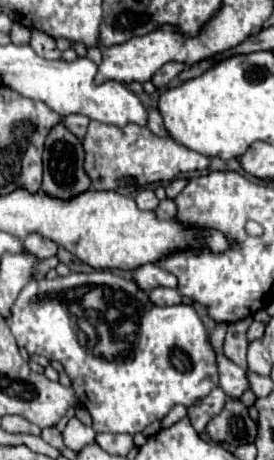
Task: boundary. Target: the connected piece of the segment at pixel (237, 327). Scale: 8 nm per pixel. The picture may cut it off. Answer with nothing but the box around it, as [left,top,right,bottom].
[224,317,252,367]

